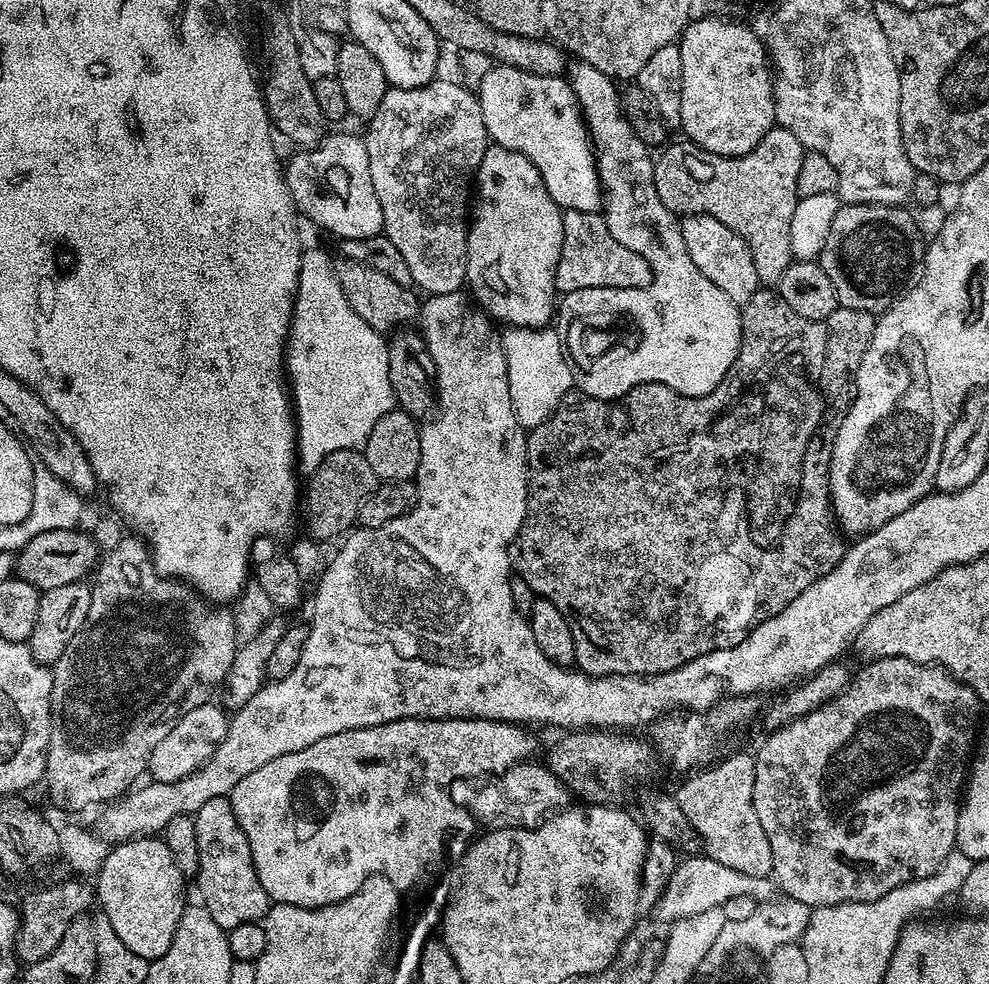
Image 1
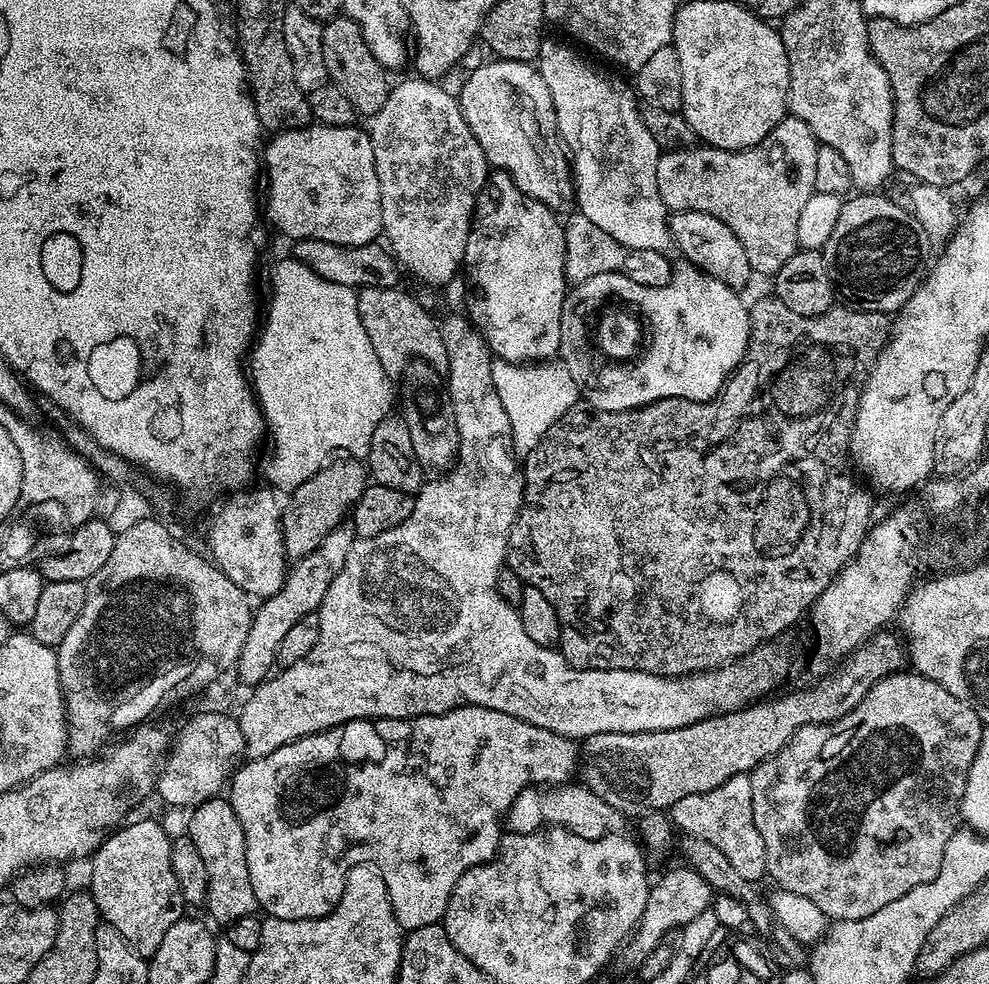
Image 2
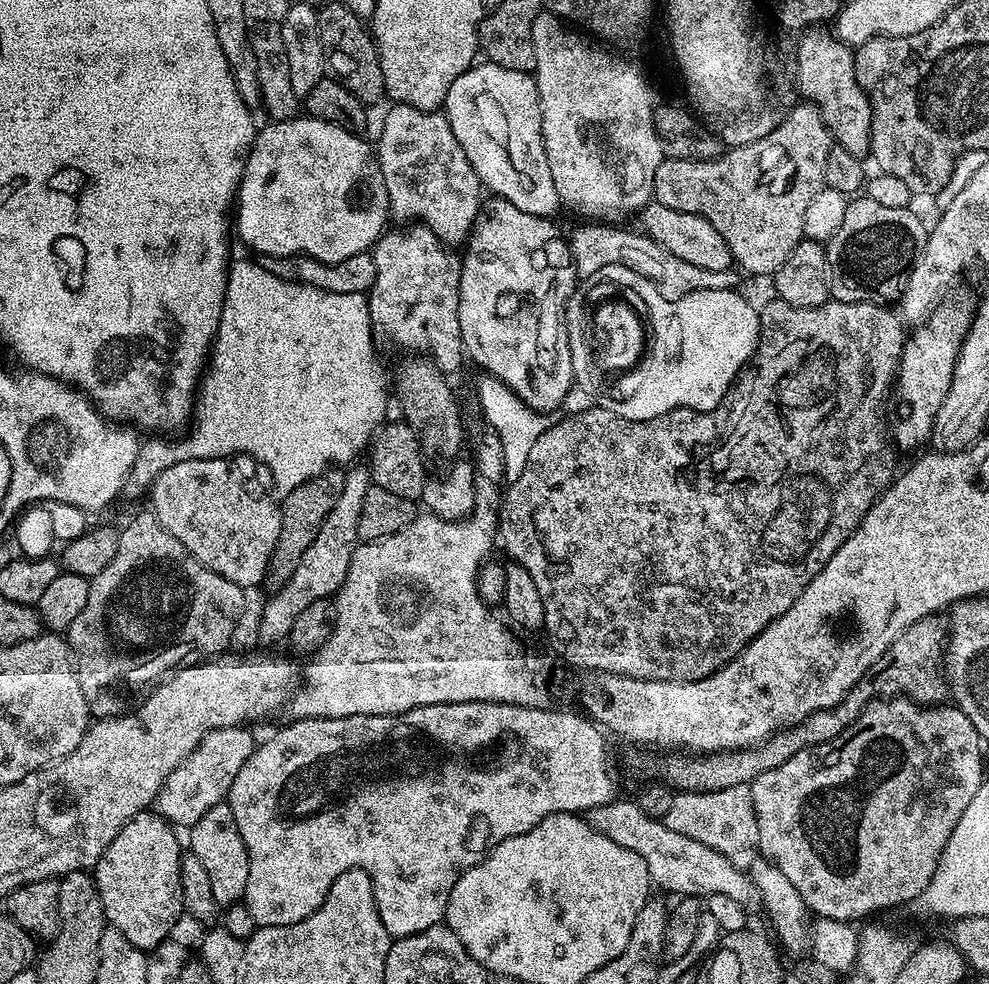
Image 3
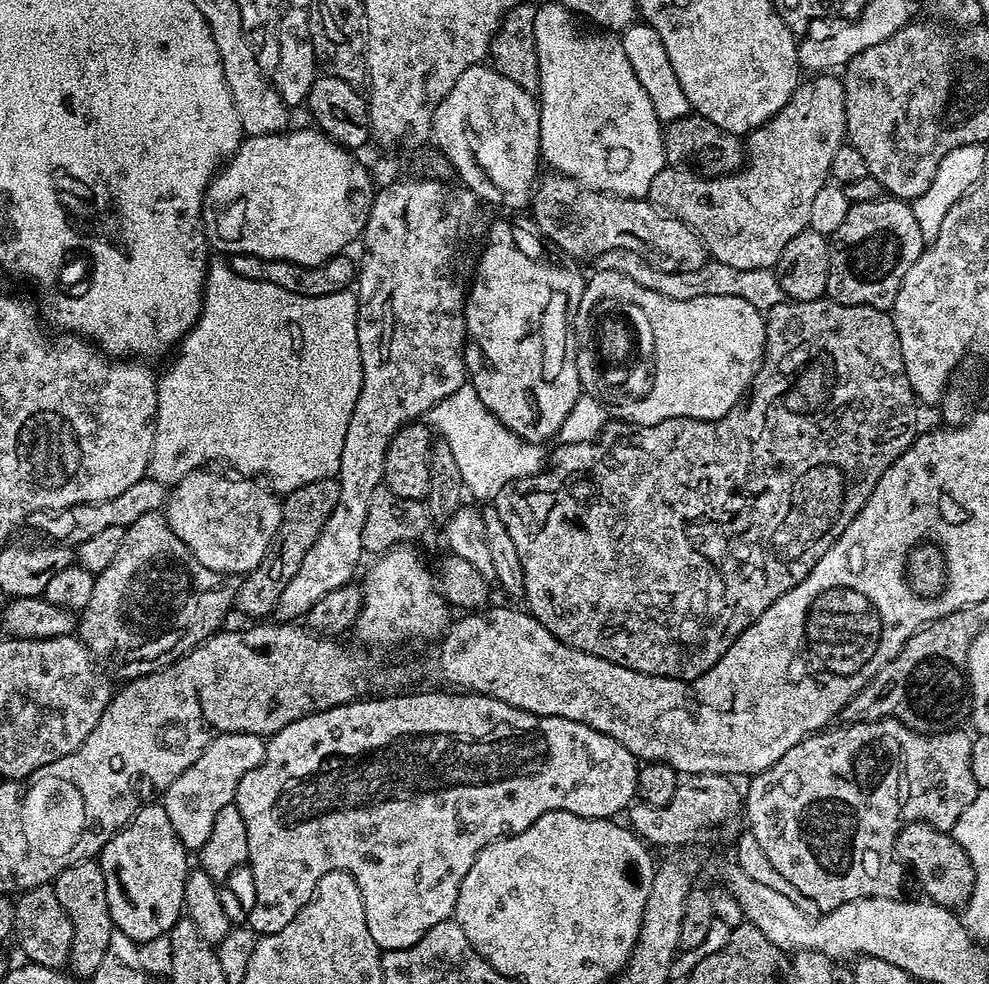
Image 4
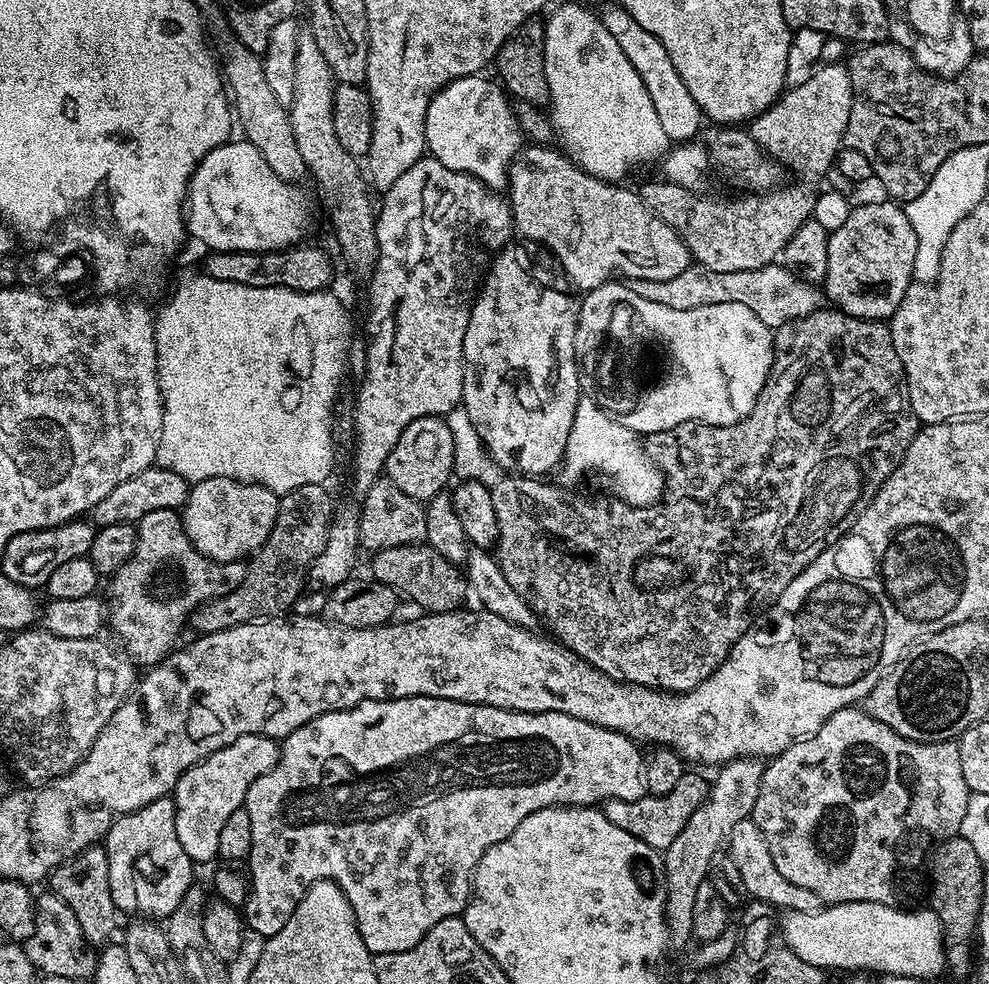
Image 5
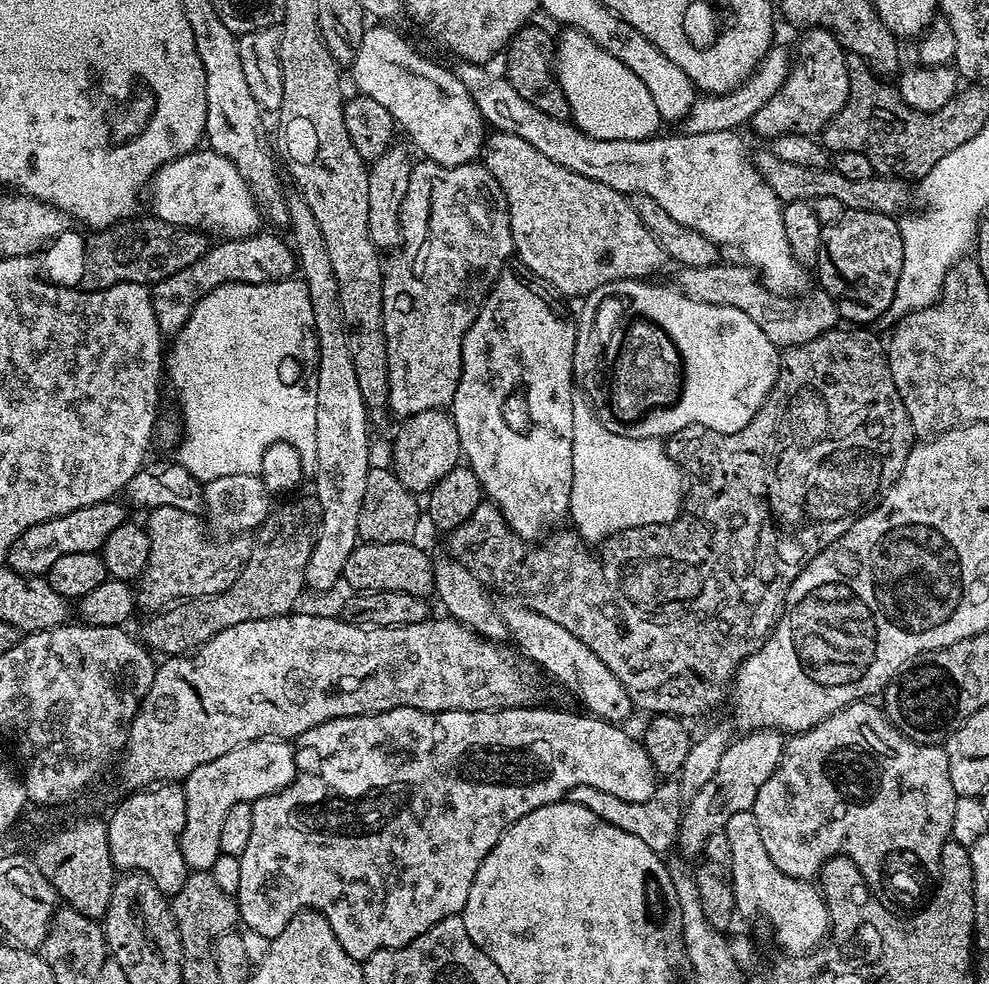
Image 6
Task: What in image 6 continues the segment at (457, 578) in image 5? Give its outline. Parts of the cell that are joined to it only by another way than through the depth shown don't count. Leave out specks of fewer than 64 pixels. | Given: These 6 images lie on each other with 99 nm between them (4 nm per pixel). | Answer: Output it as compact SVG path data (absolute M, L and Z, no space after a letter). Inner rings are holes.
M386 542L385 544L357 543L356 549L346 558L343 583L362 592L401 592L414 594L425 598L434 592L432 583L433 557L427 556L416 542L403 544L402 542Z

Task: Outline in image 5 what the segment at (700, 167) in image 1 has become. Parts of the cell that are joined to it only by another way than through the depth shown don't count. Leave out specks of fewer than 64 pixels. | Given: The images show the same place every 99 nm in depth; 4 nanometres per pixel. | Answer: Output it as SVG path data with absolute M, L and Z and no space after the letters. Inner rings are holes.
M824 62L813 67L806 82L793 84L775 100L762 115L751 121L750 131L773 160L780 161L785 169L797 172L804 180L816 180L825 175L836 162L836 152L844 143L844 131L850 122L852 109L852 83L847 67L840 62ZM657 178L639 185L640 197L652 213L662 217L690 250L693 261L701 268L729 272L758 270L773 263L783 253L786 242L806 223L814 210L817 189L808 184L785 183L771 192L740 194L737 200L711 200L699 191L683 188Z

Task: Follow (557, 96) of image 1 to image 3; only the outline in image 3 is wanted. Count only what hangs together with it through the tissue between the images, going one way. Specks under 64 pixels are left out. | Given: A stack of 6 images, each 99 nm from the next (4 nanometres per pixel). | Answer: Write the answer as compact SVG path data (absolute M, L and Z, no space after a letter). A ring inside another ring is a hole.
M487 62L480 63L466 69L454 82L454 86L450 86L442 111L448 117L450 128L454 130L470 166L474 166L481 185L487 191L489 188L493 197L524 208L526 214L551 217L551 212L555 208L559 209L561 202L559 194L554 190L554 178L550 178L550 166L546 162L540 95L535 79L526 72L506 70Z

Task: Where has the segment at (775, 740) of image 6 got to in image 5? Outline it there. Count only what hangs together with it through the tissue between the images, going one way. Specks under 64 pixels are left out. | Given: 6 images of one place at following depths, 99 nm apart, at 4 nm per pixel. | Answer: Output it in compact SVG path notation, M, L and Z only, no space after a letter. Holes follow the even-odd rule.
M760 758L731 760L729 764L723 765L717 771L720 773L717 774L716 781L714 779L711 781L708 797L698 806L698 810L694 810L694 814L690 814L690 822L686 822L686 826L682 826L682 834L678 834L678 838L674 838L674 842L670 842L670 846L663 849L664 885L666 886L664 917L668 923L669 933L674 934L675 943L677 940L678 943L684 944L693 939L691 922L693 919L694 898L697 897L698 886L707 881L710 858L714 858L714 854L721 852L727 845L730 838L730 830L734 830L734 826L738 826L738 822L751 817L754 810L754 802L758 800L758 790L762 786L762 774L765 767L765 761Z

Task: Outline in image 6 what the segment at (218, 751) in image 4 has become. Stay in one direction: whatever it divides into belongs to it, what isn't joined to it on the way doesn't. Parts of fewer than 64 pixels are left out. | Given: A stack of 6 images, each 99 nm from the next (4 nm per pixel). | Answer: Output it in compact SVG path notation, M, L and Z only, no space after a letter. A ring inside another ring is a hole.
M269 738L249 744L198 766L182 782L186 798L186 822L180 835L182 858L194 872L206 872L214 866L214 858L221 854L218 841L226 813L235 804L251 804L252 801L282 791L294 779L298 771L298 753L287 740Z

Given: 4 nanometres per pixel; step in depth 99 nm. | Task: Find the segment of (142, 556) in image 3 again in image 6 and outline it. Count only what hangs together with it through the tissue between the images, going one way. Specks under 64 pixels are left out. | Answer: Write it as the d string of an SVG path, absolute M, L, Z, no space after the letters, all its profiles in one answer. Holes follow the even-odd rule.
M175 506L154 509L146 517L152 549L146 570L140 575L135 589L137 605L145 608L145 613L155 614L177 602L225 592L250 558L254 543L251 535L232 534L227 538L217 538L210 534L199 515L178 510Z

